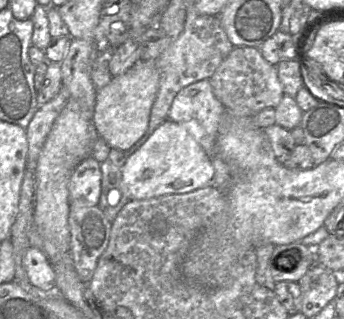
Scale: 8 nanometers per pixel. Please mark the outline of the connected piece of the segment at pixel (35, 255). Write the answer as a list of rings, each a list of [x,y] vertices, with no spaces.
[[[29,247],[23,256],[23,267],[32,285],[49,290],[55,285],[55,272],[46,254],[37,247]]]

